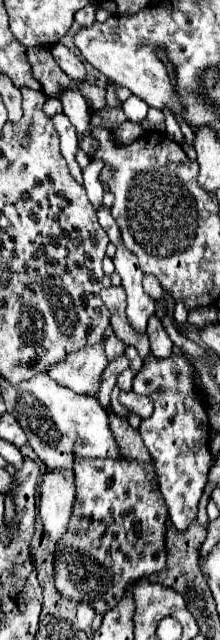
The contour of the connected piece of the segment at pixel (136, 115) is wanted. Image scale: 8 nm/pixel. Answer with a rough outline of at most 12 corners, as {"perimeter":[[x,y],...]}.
{"perimeter":[[138,96],[124,102],[124,112],[132,122],[140,122],[148,104]]}

